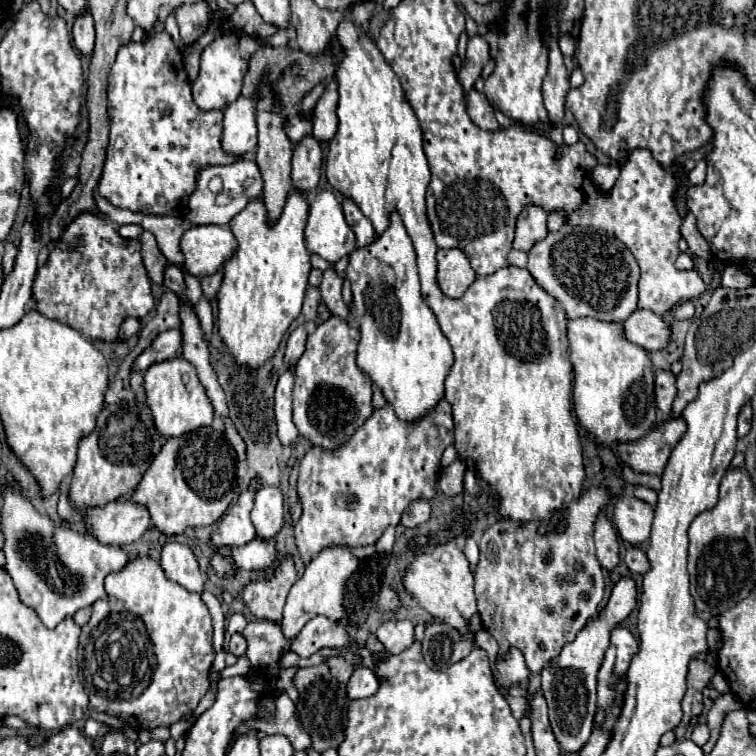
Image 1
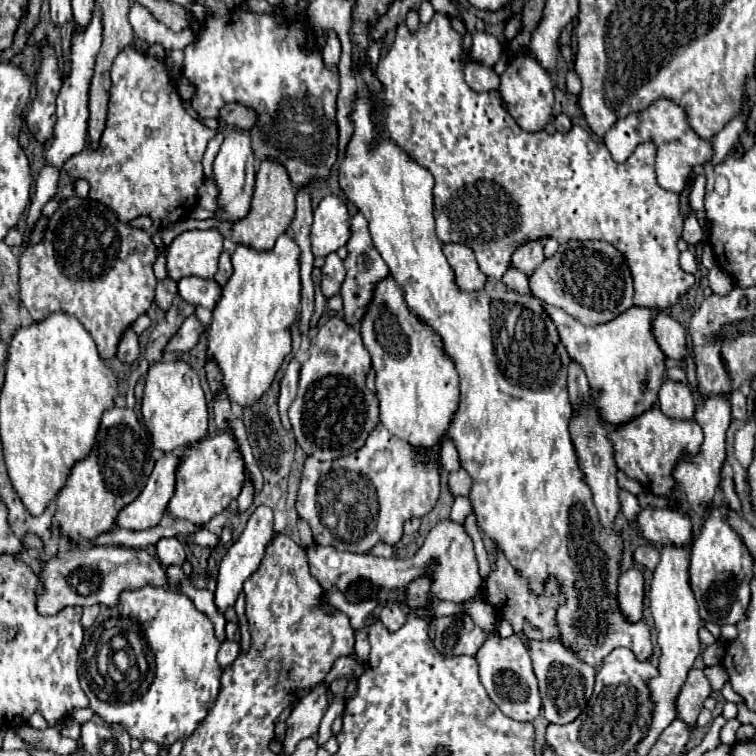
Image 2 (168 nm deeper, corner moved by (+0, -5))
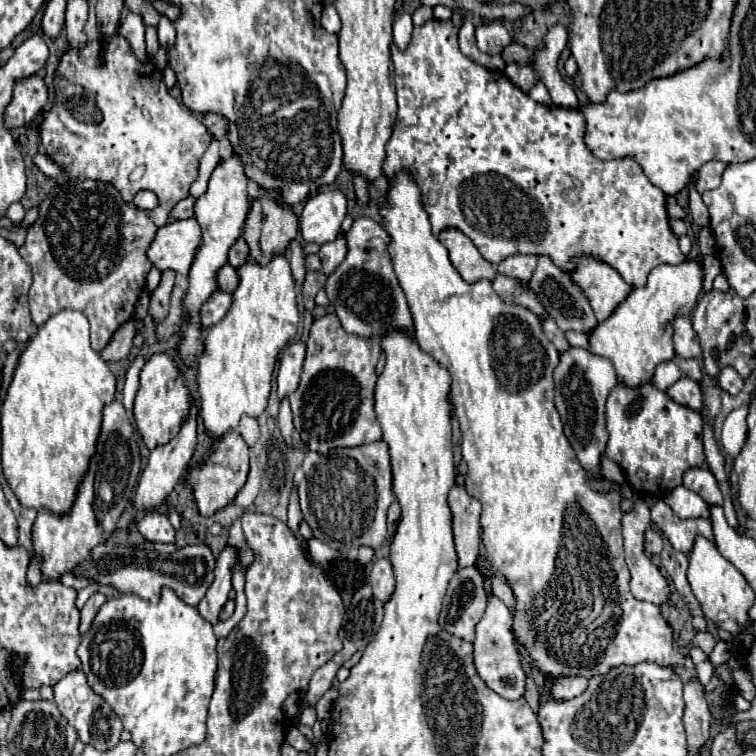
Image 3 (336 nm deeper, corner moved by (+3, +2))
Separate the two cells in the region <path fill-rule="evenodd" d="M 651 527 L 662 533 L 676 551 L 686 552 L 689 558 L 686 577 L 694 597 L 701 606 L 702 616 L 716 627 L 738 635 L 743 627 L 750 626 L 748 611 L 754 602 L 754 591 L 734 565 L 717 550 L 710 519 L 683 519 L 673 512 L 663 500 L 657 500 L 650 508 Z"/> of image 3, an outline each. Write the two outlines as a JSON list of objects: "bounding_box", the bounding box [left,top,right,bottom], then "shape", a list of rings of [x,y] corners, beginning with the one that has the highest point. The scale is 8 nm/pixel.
[{"bounding_box":[650,500,714,552],"shape":[[[657,500],[655,506],[650,508],[650,520],[651,527],[659,530],[676,551],[690,552],[697,535],[714,540],[710,519],[678,517],[663,500]]]},{"bounding_box":[686,535,754,635],"shape":[[[697,535],[693,548],[687,553],[689,558],[686,577],[694,597],[701,606],[702,616],[712,621],[716,627],[738,635],[743,627],[750,626],[748,611],[754,602],[754,591],[734,565],[717,550],[714,540]]]}]

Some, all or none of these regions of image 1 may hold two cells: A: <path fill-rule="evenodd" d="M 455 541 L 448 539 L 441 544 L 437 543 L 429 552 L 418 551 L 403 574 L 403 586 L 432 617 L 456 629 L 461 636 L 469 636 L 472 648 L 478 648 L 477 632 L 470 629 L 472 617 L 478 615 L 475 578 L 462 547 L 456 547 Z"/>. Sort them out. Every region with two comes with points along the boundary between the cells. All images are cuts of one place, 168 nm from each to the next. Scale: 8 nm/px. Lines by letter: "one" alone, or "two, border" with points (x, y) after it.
A: one

